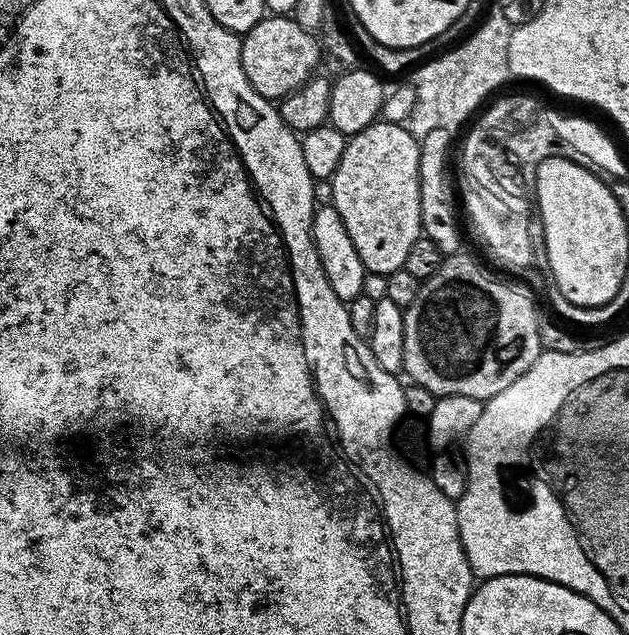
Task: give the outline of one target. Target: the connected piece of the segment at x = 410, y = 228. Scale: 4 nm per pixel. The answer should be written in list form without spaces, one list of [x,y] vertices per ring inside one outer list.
[[[381,119],[373,121],[362,131],[358,131],[348,138],[346,151],[342,151],[342,163],[338,163],[338,171],[334,171],[334,175],[330,180],[334,187],[334,199],[331,205],[338,211],[338,215],[342,215],[342,223],[346,223],[346,232],[350,234],[350,240],[354,243],[354,247],[358,251],[358,259],[362,259],[365,270],[370,273],[387,275],[403,269],[406,263],[406,255],[412,244],[414,244],[414,239],[422,236],[420,227],[420,141],[412,133],[412,130],[403,124],[386,122]]]

